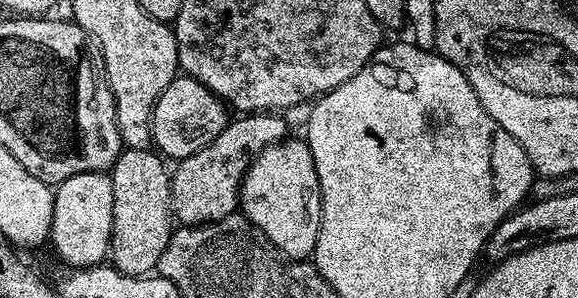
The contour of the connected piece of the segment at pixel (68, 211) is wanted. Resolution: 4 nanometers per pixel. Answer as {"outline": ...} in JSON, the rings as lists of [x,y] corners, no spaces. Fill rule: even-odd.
{"outline":[[[81,171],[72,177],[68,177],[62,183],[57,184],[53,188],[54,192],[54,208],[52,209],[52,225],[50,226],[49,246],[54,246],[54,251],[63,259],[66,267],[96,267],[99,266],[107,258],[110,250],[110,234],[112,233],[112,181],[109,174],[104,171]]]}

